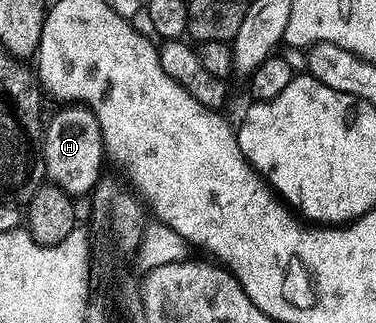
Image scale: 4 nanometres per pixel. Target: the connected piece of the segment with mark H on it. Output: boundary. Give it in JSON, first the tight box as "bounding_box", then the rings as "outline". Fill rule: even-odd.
{"bounding_box":[43,104,106,196],"outline":[[[71,104],[61,110],[53,119],[48,119],[43,130],[43,153],[45,156],[45,172],[48,181],[61,189],[64,194],[70,196],[85,196],[92,191],[93,187],[101,181],[103,171],[101,162],[106,161],[105,145],[101,139],[99,120],[89,110],[80,104]]]}

